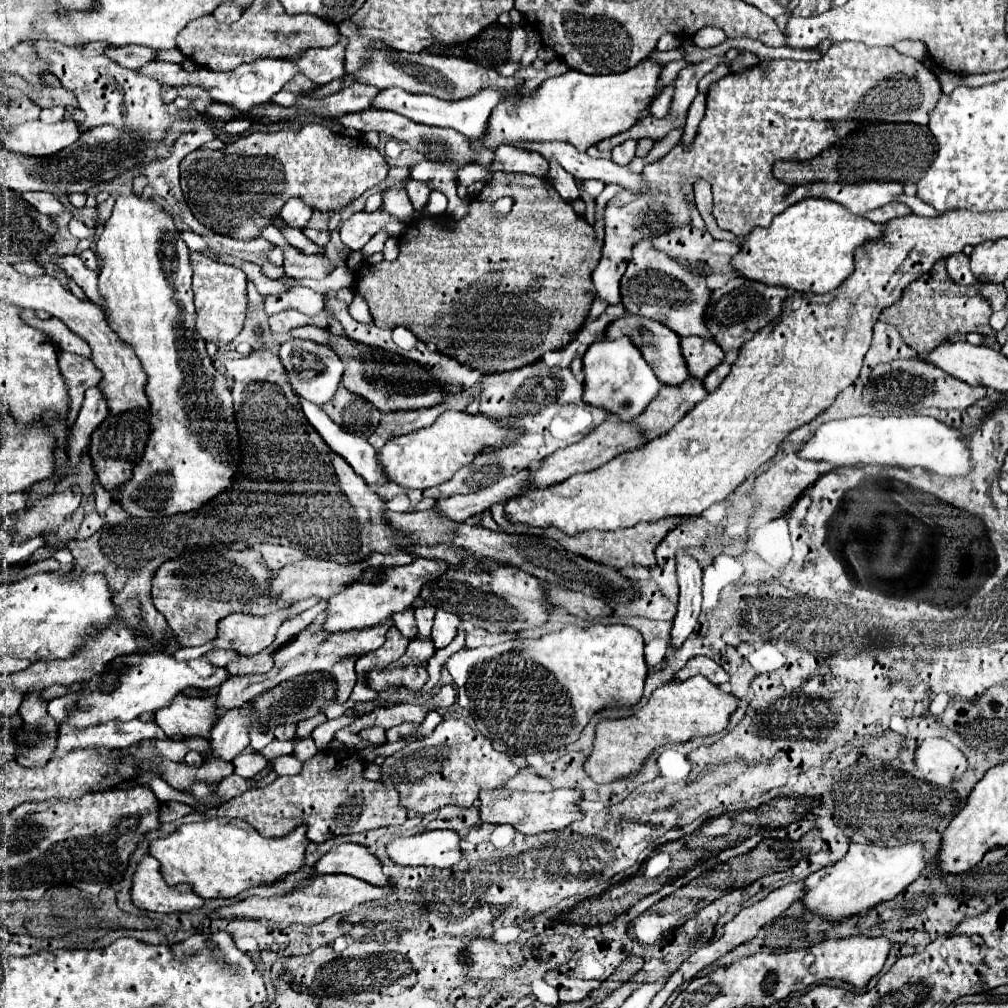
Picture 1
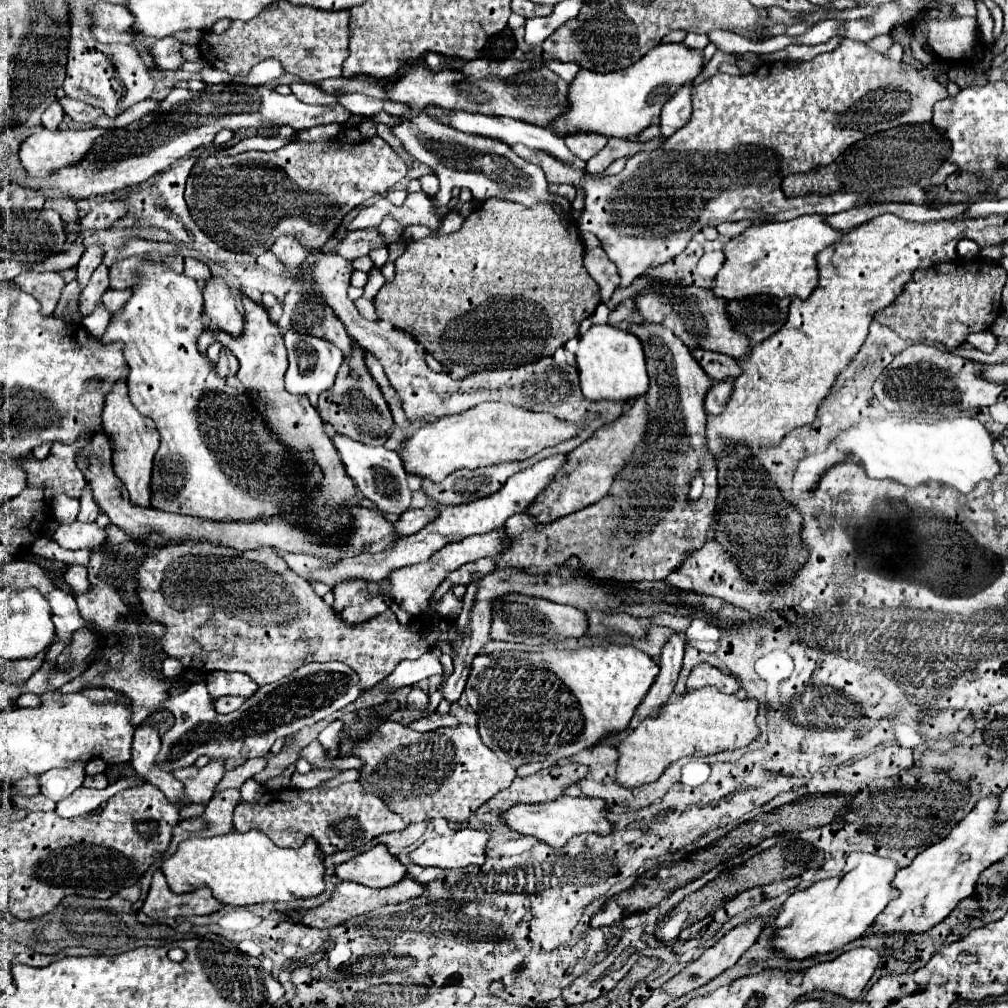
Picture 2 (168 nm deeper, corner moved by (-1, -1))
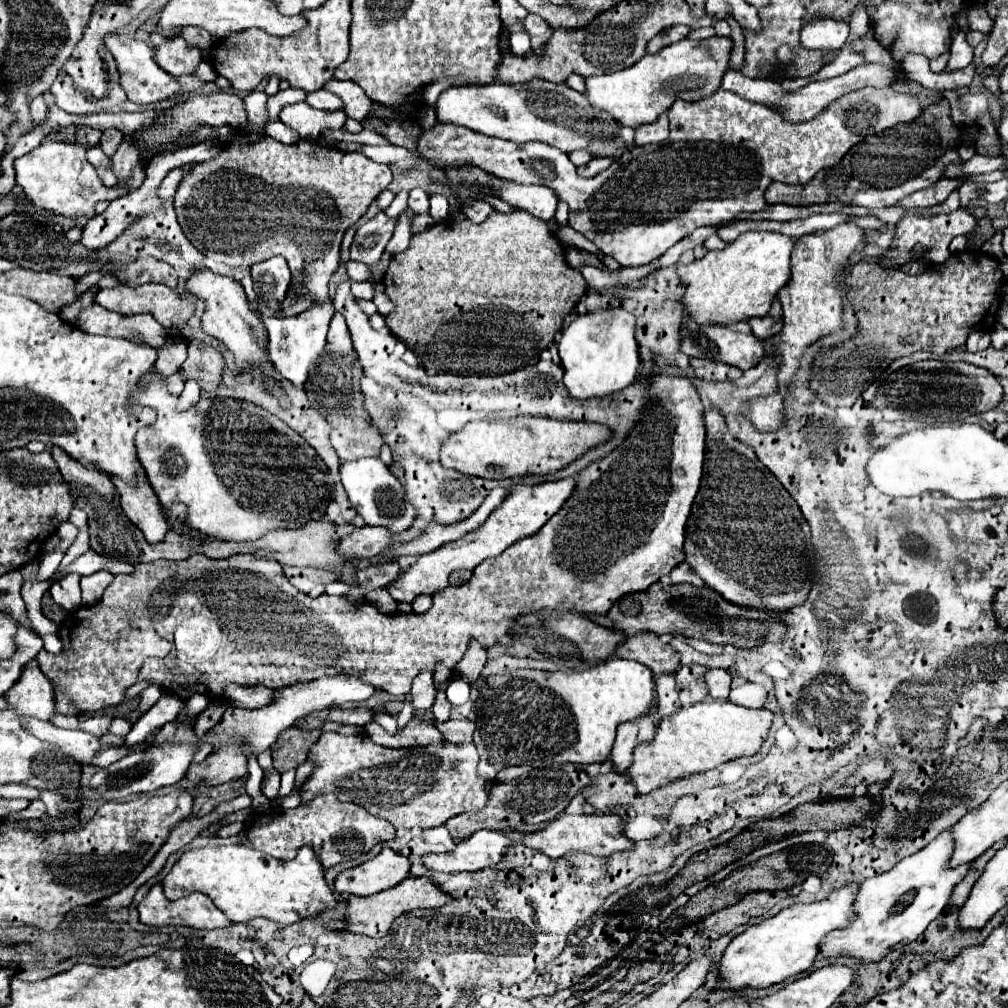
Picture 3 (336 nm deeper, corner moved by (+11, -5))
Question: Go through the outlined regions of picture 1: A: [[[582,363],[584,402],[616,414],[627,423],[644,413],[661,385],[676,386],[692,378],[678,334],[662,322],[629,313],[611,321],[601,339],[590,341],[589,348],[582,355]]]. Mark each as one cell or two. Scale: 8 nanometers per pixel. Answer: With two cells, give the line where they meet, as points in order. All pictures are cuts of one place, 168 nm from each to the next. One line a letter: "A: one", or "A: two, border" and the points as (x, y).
A: two, border (605, 337), (615, 339), (626, 336), (638, 349), (654, 375), (662, 384)

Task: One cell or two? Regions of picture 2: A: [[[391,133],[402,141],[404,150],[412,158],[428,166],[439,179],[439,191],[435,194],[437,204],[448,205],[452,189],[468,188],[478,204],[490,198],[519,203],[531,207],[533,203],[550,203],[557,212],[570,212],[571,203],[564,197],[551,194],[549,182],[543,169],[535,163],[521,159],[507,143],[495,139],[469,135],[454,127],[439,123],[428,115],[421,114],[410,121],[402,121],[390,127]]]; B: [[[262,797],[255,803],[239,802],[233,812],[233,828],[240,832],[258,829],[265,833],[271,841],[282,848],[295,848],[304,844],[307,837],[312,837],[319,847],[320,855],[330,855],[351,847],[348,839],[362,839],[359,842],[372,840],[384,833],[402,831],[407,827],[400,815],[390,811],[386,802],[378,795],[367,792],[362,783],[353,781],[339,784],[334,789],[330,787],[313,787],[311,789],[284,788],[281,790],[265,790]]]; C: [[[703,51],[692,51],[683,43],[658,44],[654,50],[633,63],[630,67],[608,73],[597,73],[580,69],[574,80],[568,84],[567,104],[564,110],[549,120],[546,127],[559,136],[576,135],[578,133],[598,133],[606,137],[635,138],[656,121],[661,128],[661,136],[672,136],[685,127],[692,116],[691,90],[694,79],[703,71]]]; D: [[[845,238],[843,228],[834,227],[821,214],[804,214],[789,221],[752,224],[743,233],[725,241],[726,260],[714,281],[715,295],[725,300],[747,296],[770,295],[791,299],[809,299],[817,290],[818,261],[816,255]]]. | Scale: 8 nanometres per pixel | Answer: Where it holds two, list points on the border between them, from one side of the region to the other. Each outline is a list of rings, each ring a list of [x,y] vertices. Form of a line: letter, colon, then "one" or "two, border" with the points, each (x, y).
A: one
B: one
C: two, border (691, 85), (689, 83), (683, 84), (669, 98), (660, 109), (657, 121)
D: one

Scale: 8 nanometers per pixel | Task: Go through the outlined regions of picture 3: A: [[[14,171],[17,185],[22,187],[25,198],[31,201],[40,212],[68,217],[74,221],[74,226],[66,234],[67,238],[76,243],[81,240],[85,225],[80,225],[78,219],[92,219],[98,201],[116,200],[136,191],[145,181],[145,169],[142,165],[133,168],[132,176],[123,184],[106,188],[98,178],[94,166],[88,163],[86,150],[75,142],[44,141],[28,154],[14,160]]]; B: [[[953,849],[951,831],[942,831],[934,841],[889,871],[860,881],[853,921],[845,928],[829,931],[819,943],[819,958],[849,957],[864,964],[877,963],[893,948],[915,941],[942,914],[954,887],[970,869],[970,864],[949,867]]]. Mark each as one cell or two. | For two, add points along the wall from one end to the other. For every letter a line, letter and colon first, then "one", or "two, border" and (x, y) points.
A: one
B: one

